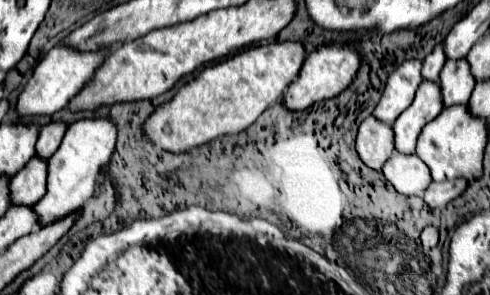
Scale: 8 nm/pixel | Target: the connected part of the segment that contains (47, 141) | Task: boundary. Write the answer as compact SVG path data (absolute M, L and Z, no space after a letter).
M56 122L56 124L46 124L40 134L38 134L38 140L36 140L36 156L40 160L48 160L56 148L60 146L60 140L66 132L66 126L62 122Z

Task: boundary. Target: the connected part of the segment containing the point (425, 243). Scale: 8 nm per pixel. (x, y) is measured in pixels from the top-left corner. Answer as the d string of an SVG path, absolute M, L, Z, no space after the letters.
M428 226L424 228L422 236L420 236L420 242L422 242L422 250L428 252L430 248L434 248L438 244L438 230L434 226Z

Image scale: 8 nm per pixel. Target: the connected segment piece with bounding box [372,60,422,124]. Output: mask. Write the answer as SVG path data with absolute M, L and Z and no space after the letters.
M408 60L388 76L380 102L372 112L376 120L384 124L394 124L394 120L408 108L408 104L412 104L412 96L420 86L420 68L420 60Z

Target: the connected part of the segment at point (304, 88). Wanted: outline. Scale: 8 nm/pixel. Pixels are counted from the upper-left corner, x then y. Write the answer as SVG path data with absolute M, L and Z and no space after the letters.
M342 44L320 46L316 52L312 52L304 60L298 72L298 78L288 86L288 92L284 94L284 106L290 110L304 110L312 106L314 102L334 98L354 80L358 66L360 66L360 56L354 46L342 46Z

